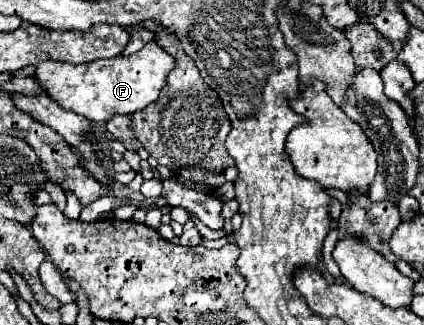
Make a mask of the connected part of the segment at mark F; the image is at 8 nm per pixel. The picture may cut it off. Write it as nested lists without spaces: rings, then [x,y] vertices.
[[[156,41],[146,43],[134,55],[118,55],[110,59],[98,59],[84,65],[44,61],[36,67],[34,77],[46,87],[48,95],[60,103],[60,107],[84,115],[90,121],[106,123],[114,115],[136,113],[160,97],[162,87],[170,71],[176,67],[176,59],[168,55]]]

